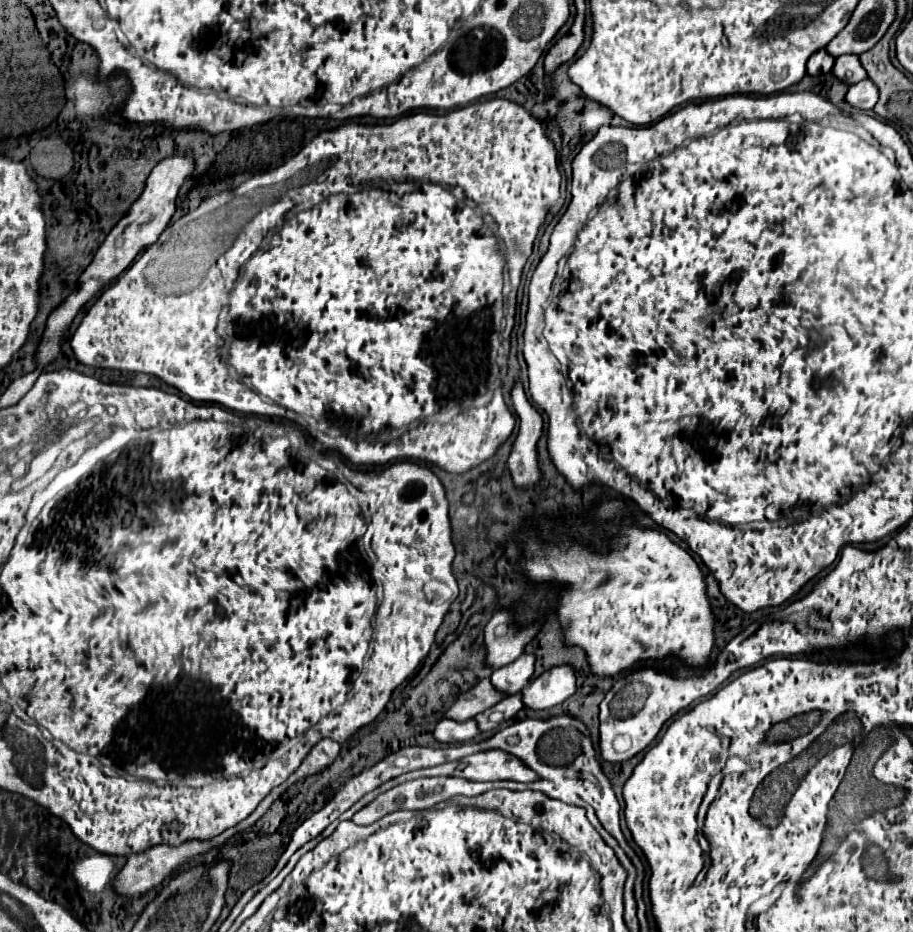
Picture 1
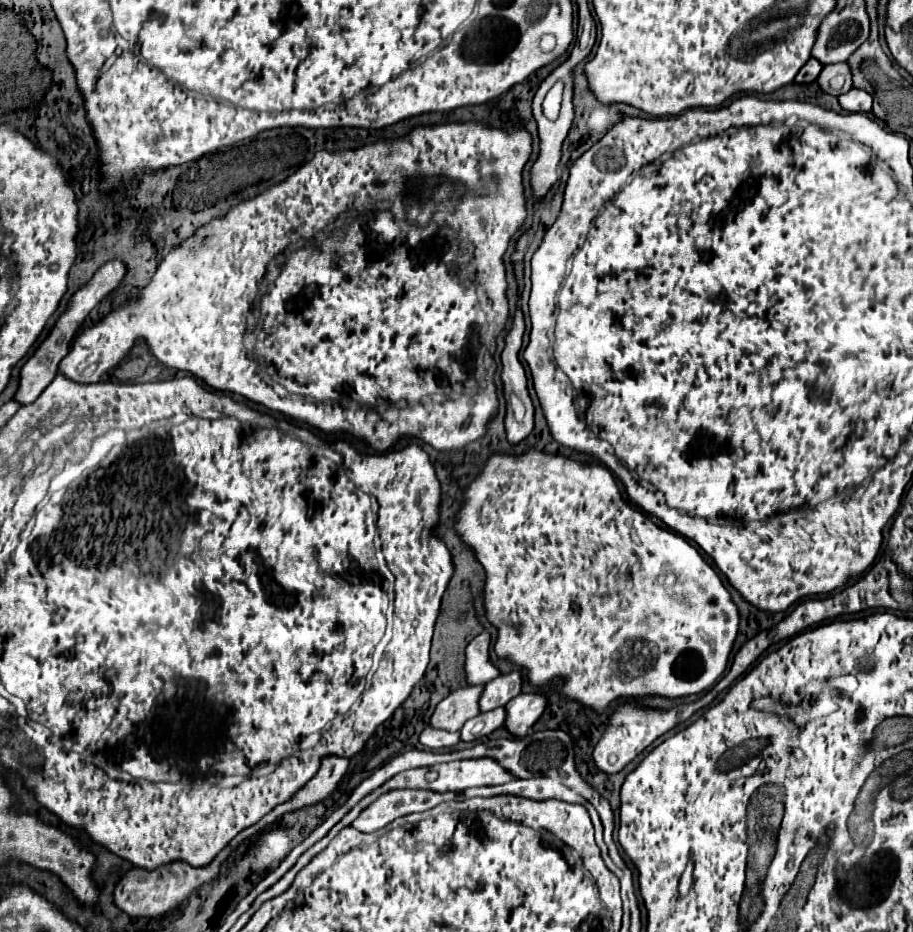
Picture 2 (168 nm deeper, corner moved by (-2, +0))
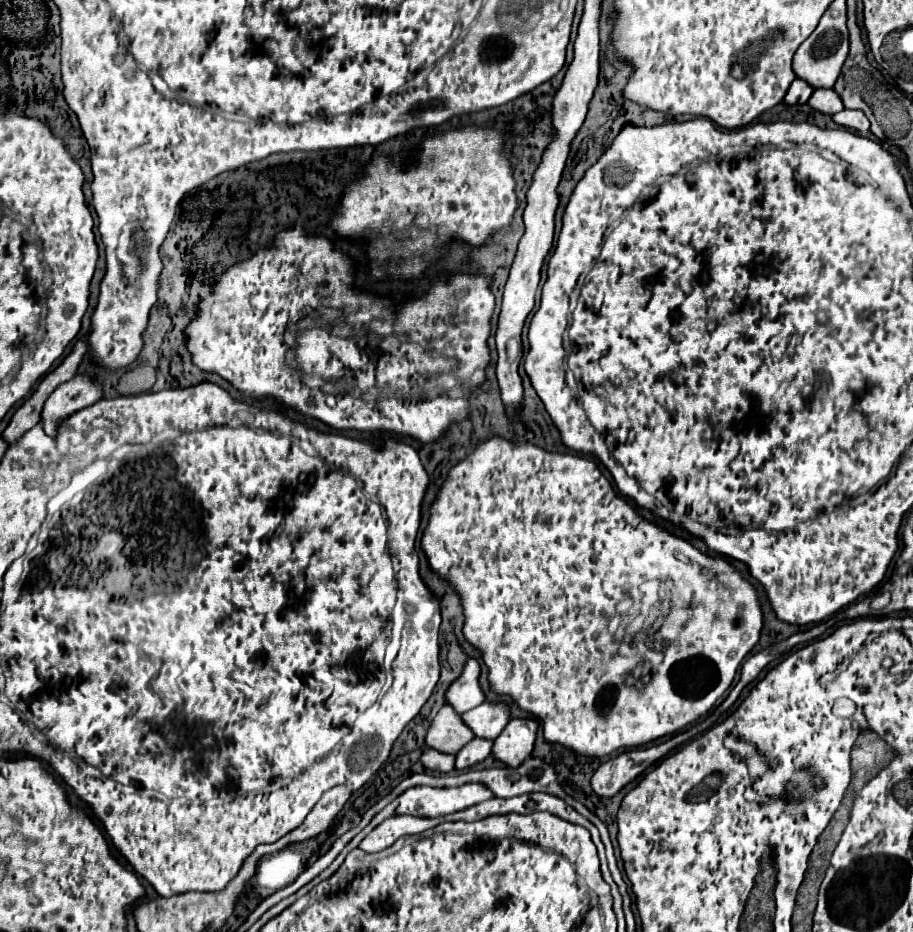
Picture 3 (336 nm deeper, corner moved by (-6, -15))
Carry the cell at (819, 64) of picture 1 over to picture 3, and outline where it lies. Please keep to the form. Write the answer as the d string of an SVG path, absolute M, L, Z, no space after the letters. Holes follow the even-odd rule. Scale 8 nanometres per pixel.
M795 80L793 84L791 84L791 88L787 90L787 96L785 96L785 104L807 104L807 100L809 100L809 96L813 94L813 90L811 90L811 86L809 84L805 84L803 80Z

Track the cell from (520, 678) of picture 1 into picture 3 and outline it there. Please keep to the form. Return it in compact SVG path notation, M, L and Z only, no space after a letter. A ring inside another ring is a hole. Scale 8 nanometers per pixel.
M483 702L477 708L461 714L461 720L471 728L475 738L495 740L509 722L509 708L505 704Z

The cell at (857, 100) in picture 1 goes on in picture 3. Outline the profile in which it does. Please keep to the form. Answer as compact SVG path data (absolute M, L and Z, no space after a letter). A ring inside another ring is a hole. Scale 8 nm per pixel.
M841 110L841 112L833 114L831 118L833 118L835 124L839 124L843 128L849 128L849 130L855 130L859 134L869 132L869 120L861 110Z

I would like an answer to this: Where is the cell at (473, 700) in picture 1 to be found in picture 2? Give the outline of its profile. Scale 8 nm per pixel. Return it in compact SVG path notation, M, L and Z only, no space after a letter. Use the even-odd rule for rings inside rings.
M469 685L447 695L431 715L431 725L437 729L459 731L467 719L481 713L479 697L483 693L481 685Z

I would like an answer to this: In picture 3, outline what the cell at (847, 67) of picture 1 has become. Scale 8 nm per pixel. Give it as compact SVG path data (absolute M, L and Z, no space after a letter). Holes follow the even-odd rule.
M819 88L819 90L815 90L813 94L811 94L811 98L809 98L809 106L813 108L813 110L817 110L817 112L821 112L821 114L835 114L835 112L839 112L839 110L843 110L843 102L841 102L841 98L837 96L837 92L835 90L827 90L827 88Z

